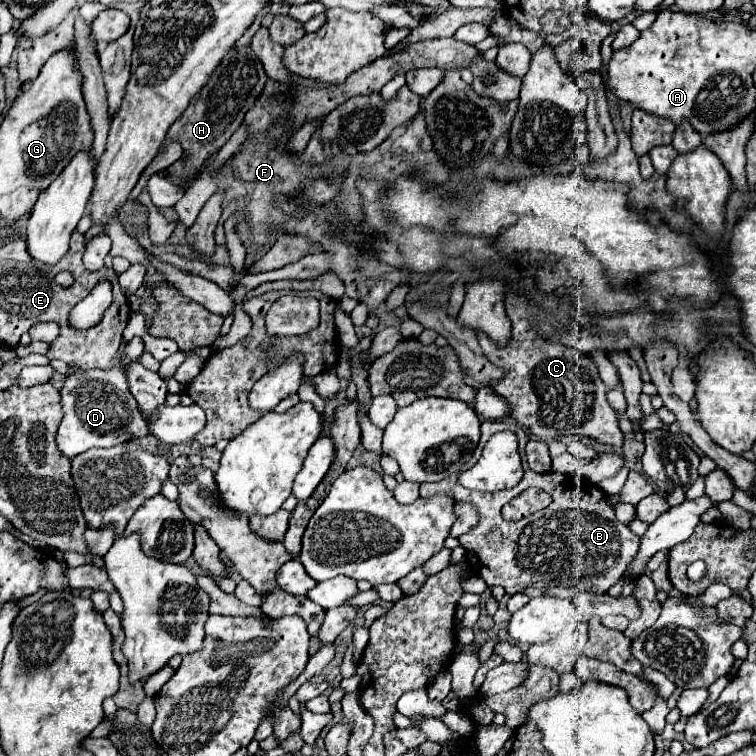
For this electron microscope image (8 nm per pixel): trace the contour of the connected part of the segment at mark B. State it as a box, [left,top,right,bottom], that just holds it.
[421,466,639,594]

